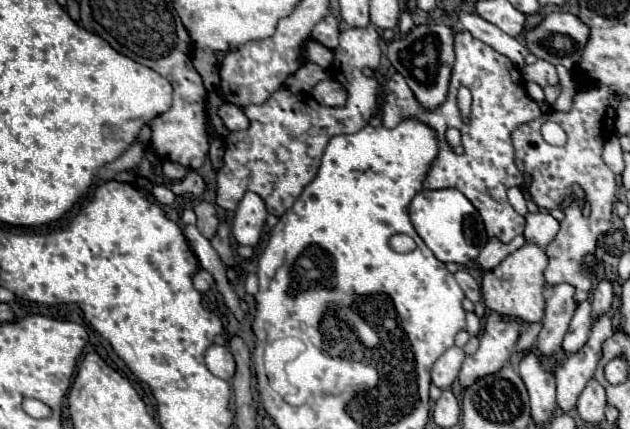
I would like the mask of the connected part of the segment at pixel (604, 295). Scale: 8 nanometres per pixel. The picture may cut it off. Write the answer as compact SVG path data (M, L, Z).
M602 279L594 291L594 295L590 297L590 303L592 303L592 313L594 317L602 315L602 313L608 313L610 305L612 305L612 297L614 297L614 291L612 291L612 283L608 279Z

